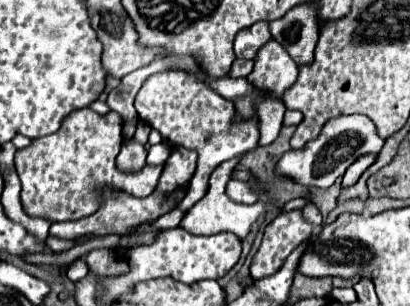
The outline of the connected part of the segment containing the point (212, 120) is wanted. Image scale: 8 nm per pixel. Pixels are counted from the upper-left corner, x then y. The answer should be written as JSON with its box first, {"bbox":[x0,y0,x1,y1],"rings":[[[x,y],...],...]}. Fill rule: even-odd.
{"bbox":[136,70,260,212],"rings":[[[170,70],[170,72],[150,76],[136,96],[136,112],[142,122],[148,122],[154,128],[158,128],[158,132],[170,144],[190,146],[200,156],[202,166],[196,170],[184,200],[181,200],[177,206],[184,212],[188,212],[208,192],[208,178],[220,162],[236,158],[256,148],[258,138],[260,138],[256,118],[246,120],[246,122],[236,122],[234,104],[230,100],[218,96],[206,84],[202,84],[200,80],[184,72]]]}

